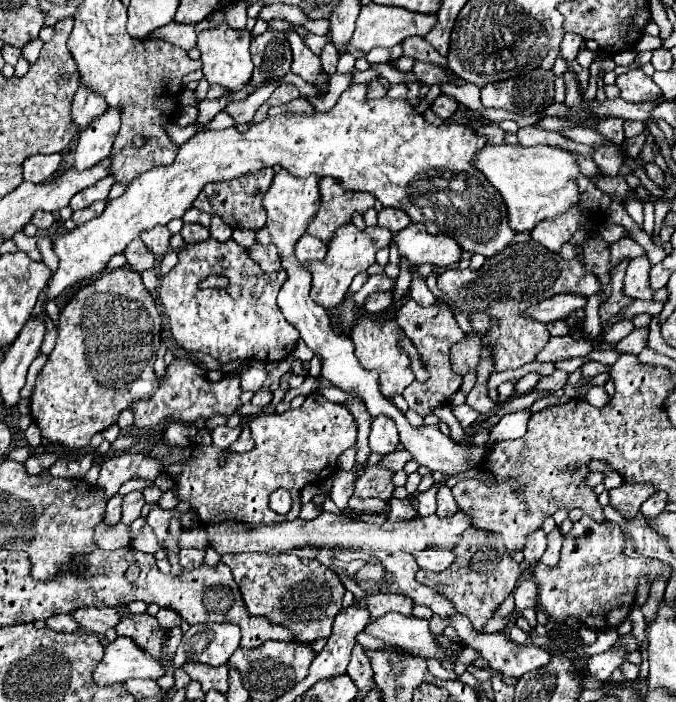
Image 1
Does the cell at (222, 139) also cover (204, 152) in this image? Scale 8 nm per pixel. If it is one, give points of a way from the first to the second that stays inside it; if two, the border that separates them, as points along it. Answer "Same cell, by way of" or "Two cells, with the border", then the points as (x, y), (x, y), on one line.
Same cell, by way of (211, 141)

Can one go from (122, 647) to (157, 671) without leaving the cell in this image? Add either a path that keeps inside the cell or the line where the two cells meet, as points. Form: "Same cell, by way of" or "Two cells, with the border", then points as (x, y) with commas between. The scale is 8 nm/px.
Same cell, by way of (140, 657)

